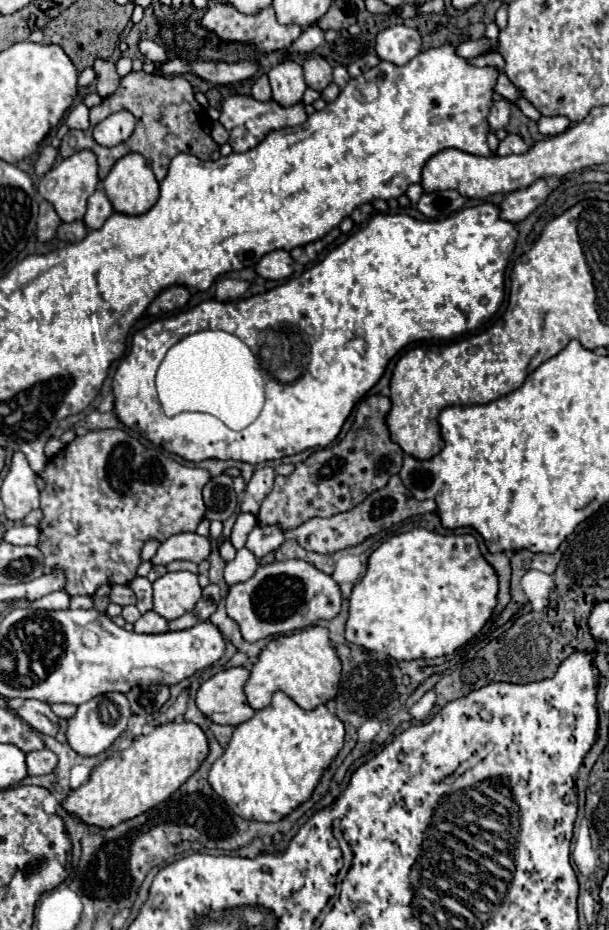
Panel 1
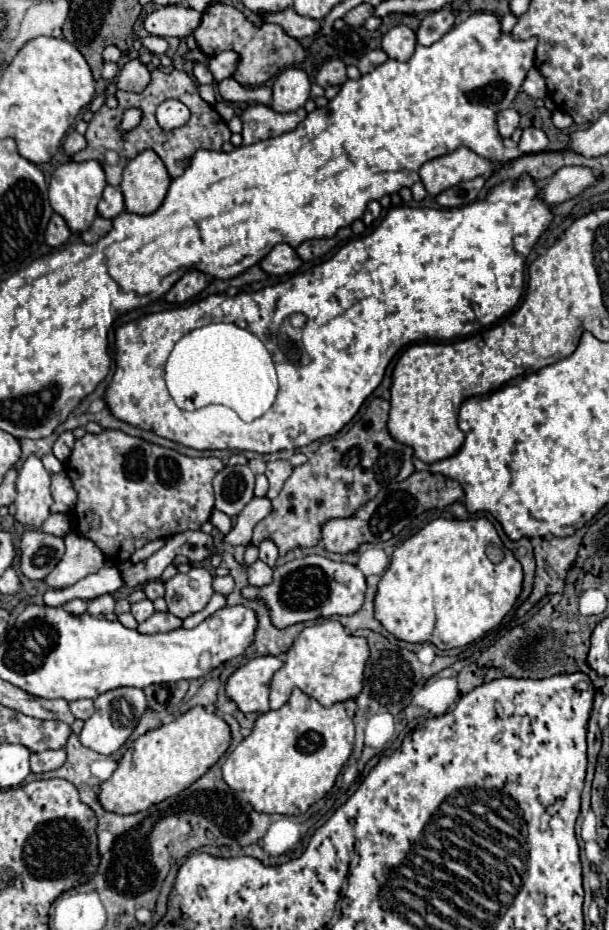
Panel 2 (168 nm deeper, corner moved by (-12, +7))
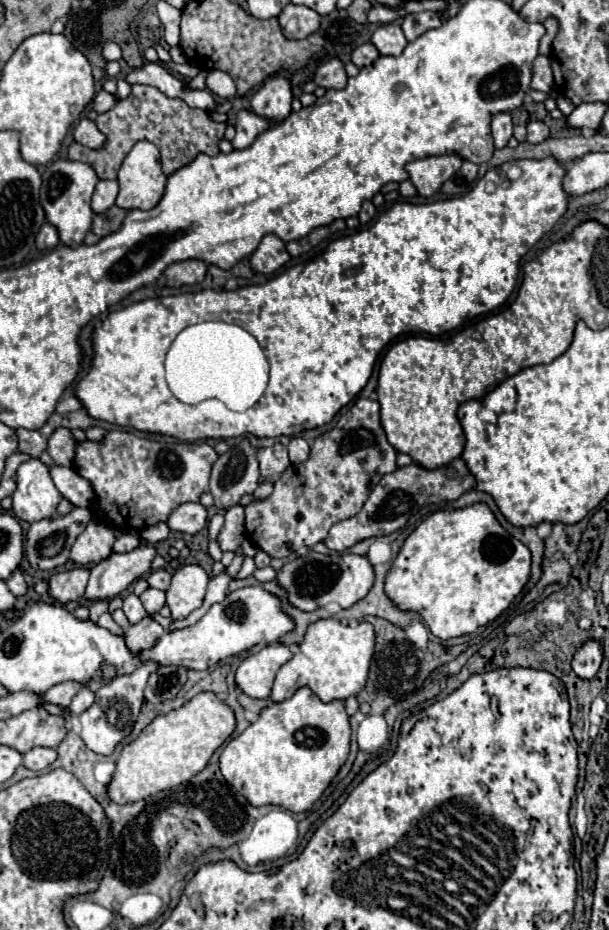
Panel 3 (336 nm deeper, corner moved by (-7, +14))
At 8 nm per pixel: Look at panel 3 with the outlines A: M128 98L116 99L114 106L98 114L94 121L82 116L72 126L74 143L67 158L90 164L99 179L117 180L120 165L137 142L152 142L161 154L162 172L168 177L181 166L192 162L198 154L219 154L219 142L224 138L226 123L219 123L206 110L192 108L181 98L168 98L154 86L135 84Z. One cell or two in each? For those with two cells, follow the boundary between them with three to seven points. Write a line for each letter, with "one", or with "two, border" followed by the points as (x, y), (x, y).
A: two, border (92, 121), (104, 136), (105, 142), (97, 148), (74, 142)

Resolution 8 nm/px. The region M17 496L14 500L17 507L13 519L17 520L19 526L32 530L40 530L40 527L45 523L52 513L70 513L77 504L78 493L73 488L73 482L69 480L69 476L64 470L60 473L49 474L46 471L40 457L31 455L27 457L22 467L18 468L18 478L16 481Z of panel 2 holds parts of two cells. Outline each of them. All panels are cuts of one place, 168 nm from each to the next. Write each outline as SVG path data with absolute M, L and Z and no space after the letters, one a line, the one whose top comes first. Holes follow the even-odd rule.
M31 455L27 457L22 467L18 468L18 478L16 481L17 496L14 500L15 507L17 507L13 519L17 520L19 526L32 530L40 530L40 527L45 523L45 520L52 514L50 507L53 503L51 494L51 480L52 475L46 471L40 457Z
M64 470L52 475L50 489L54 499L50 511L69 514L70 510L74 509L74 505L77 504L78 493Z

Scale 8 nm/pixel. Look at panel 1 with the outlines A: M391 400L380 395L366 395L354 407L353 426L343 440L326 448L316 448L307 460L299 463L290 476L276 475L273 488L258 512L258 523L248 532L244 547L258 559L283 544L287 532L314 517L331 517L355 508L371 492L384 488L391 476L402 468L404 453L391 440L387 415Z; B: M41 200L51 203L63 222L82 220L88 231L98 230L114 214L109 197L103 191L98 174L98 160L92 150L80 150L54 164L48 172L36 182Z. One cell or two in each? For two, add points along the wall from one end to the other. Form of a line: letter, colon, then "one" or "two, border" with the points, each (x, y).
A: two, border (257, 523), (261, 526), (277, 523), (286, 532)
B: two, border (100, 183), (89, 196), (82, 219)

